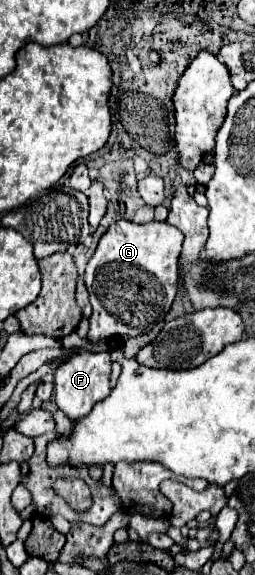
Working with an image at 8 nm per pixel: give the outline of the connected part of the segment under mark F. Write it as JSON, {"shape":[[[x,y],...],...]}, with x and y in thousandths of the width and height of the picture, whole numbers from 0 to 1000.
{"shape":[[[314,610],[267,621],[220,645],[212,645],[212,694],[227,711],[275,729],[306,732],[337,725],[361,708],[431,687],[431,617],[424,614],[345,614]]]}

